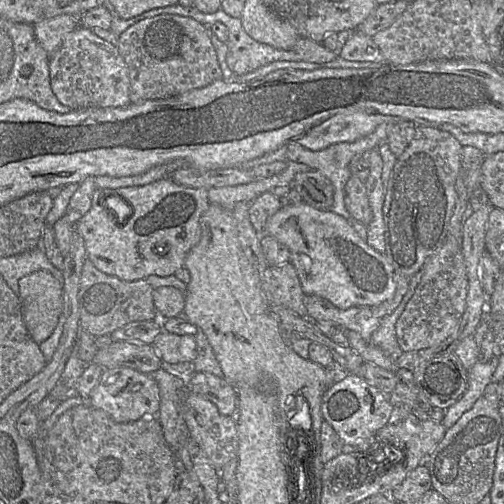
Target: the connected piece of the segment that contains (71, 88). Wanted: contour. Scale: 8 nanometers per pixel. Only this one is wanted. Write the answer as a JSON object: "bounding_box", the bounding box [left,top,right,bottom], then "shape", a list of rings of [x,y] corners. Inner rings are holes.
{"bounding_box":[49,25,131,111],"shape":[[[81,25],[65,37],[60,48],[50,57],[49,72],[53,93],[59,102],[71,111],[87,108],[120,108],[131,104],[129,71],[124,59],[117,47],[99,38],[90,28]]]}

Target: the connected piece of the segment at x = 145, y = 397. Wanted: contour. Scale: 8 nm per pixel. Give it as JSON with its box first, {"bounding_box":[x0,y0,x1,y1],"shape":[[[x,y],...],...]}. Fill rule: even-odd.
{"bounding_box":[89,368,161,423],"shape":[[[131,368],[106,371],[89,399],[92,407],[104,411],[117,423],[136,422],[144,418],[157,417],[161,404],[160,389],[153,377]]]}

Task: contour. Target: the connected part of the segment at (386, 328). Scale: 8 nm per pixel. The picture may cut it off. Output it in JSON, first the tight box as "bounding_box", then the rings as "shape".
{"bounding_box":[371,267,423,357],"shape":[[[423,267],[419,273],[417,272],[410,278],[408,291],[394,312],[386,315],[382,319],[379,319],[379,327],[371,337],[371,343],[379,347],[385,354],[389,355],[390,357],[397,357],[403,353],[397,342],[395,325],[403,313],[407,303],[413,296],[415,289],[422,277],[422,274]]]}

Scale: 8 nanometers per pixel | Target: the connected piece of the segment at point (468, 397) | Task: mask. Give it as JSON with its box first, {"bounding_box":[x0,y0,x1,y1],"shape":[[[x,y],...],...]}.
{"bounding_box":[442,356,498,429],"shape":[[[493,356],[487,362],[476,362],[473,367],[468,370],[466,391],[457,402],[445,410],[442,423],[446,429],[451,428],[483,395],[486,386],[492,382],[492,376],[497,365],[498,357]]]}

